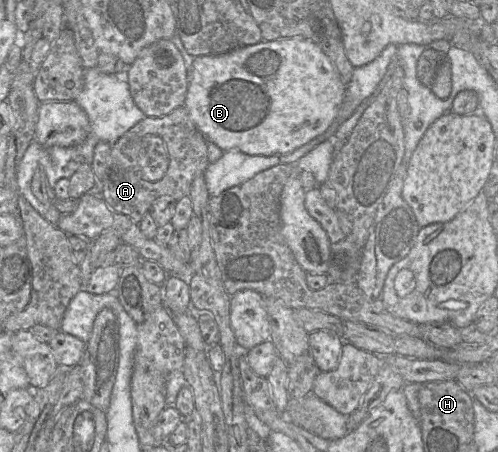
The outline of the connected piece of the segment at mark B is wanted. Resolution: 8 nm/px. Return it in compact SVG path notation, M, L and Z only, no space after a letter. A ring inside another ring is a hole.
M293 37L263 40L221 55L194 57L184 105L205 139L223 151L271 156L290 153L325 132L337 116L345 91L324 52L308 39Z

